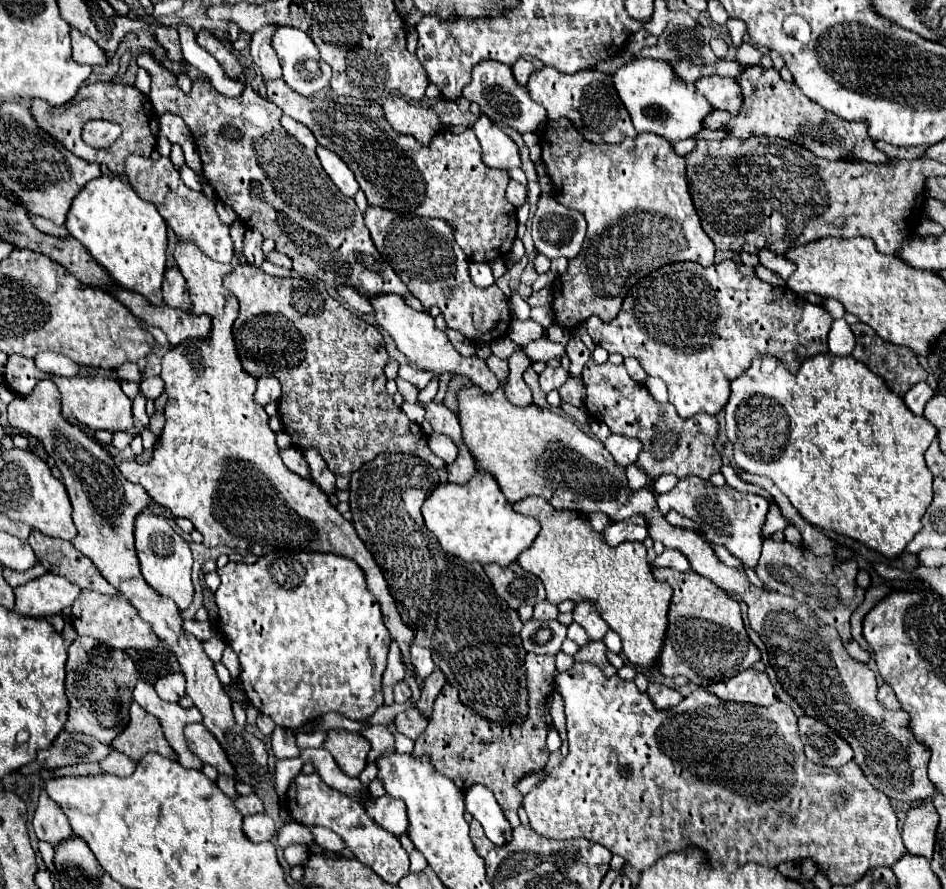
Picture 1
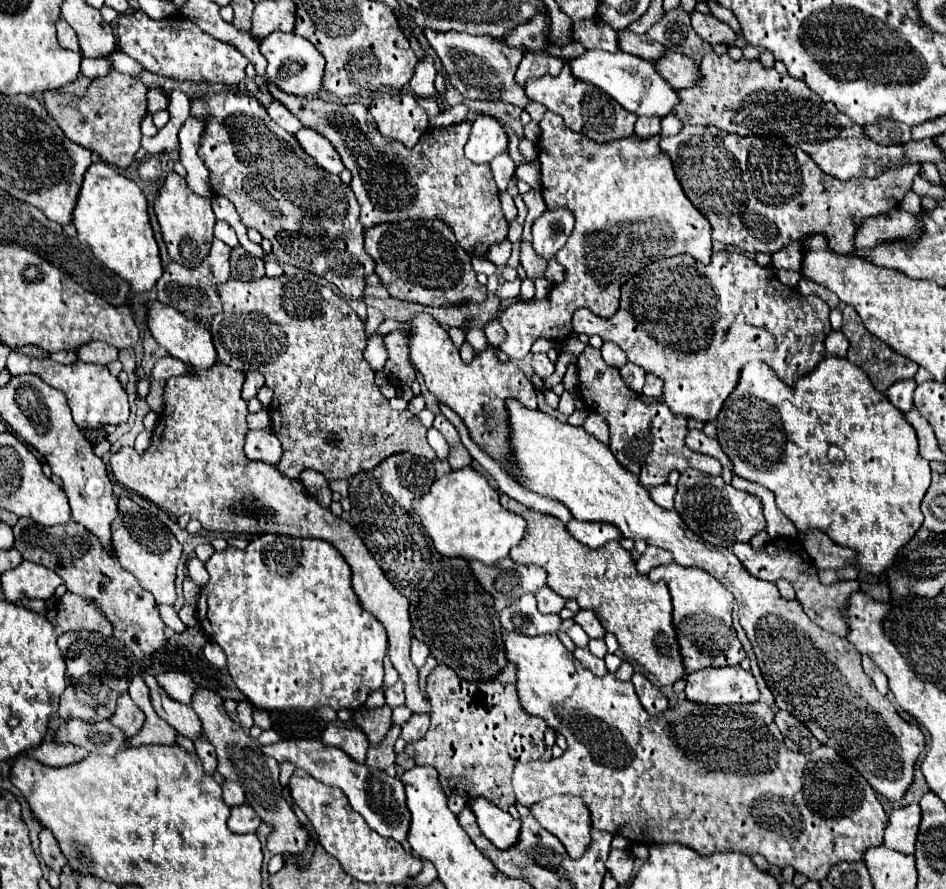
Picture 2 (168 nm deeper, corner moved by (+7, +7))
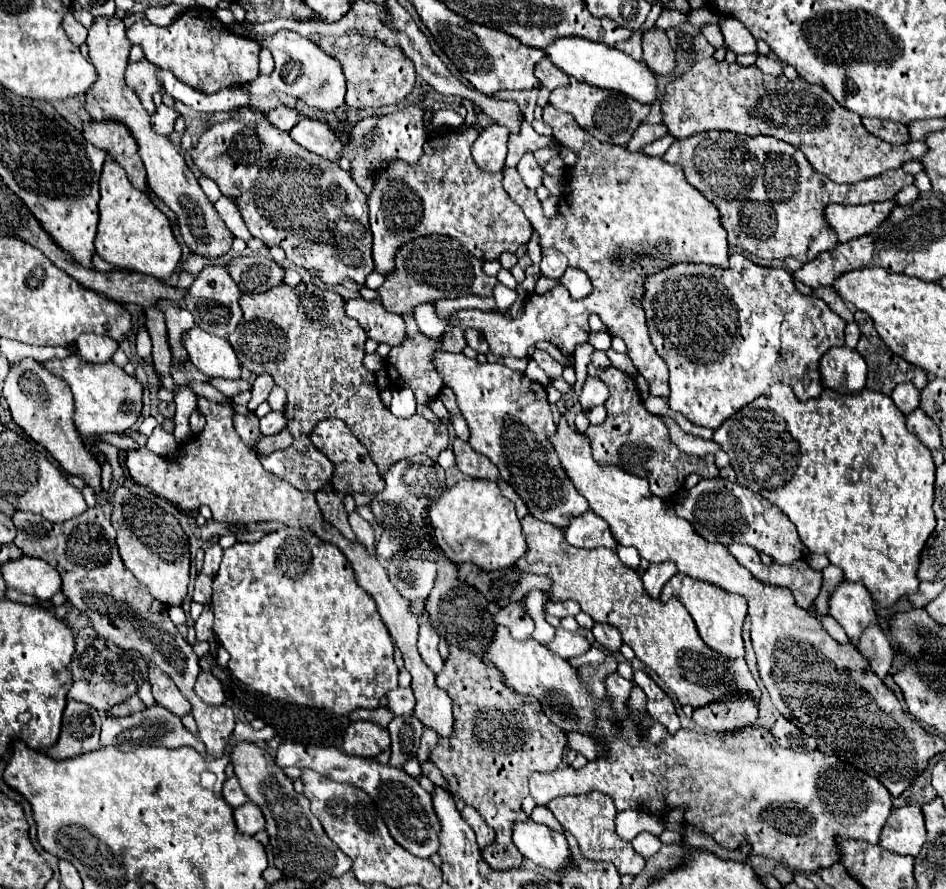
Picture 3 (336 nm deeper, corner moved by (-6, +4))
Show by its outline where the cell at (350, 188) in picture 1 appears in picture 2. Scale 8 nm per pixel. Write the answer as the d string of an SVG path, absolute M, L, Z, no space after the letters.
M301 128L299 132L295 132L295 138L299 140L301 148L317 164L321 164L321 168L325 168L331 174L341 174L341 170L343 170L341 156L337 154L337 150L333 148L333 144L325 136L321 136L319 132L315 132L311 128Z

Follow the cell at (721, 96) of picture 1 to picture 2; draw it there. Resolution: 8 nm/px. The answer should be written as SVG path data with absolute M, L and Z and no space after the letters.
M667 50L661 60L655 62L655 70L675 88L689 88L695 84L695 80L699 80L699 64L693 62L691 58L679 54L679 52L671 52Z

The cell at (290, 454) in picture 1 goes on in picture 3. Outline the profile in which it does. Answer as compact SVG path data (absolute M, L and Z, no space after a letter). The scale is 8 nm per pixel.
M254 413L250 415L236 415L236 433L242 437L242 441L246 443L246 447L250 447L256 455L260 455L260 449L258 449L258 443L260 439L264 437L262 431L260 431L260 425L258 425L258 417Z

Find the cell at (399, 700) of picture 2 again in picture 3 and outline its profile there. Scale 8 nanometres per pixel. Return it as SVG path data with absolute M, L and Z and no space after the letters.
M396 687L394 691L390 691L388 695L386 695L386 705L390 707L390 711L394 713L394 715L408 715L408 713L412 713L412 709L414 709L414 693L412 693L412 689L408 687L408 689L402 689L402 687Z

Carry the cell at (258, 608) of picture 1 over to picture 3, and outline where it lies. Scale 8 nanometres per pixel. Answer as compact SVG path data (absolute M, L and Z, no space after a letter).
M286 527L286 529L264 535L258 543L236 543L234 547L224 549L220 569L214 575L210 605L214 611L214 633L220 639L222 647L230 653L228 669L234 673L236 679L250 685L254 691L258 691L262 695L268 695L268 697L272 697L276 701L284 701L284 703L318 707L318 709L336 711L338 715L348 715L354 709L376 709L382 703L382 699L386 697L386 693L398 687L398 667L394 663L394 641L376 611L376 603L372 603L372 599L368 595L364 595L364 589L356 583L352 565L348 563L344 553L336 545L324 543L322 539L318 539L304 527L300 527L300 529Z

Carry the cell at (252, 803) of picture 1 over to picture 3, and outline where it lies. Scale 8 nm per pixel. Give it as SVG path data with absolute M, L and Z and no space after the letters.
M236 777L226 779L222 793L224 793L224 799L226 799L226 803L228 803L230 807L240 807L240 805L248 803L248 797L246 797L246 793L242 791L242 787L240 787L240 783L238 783Z

